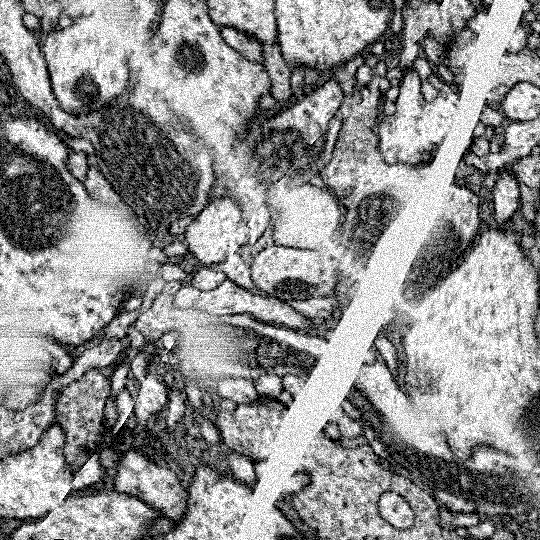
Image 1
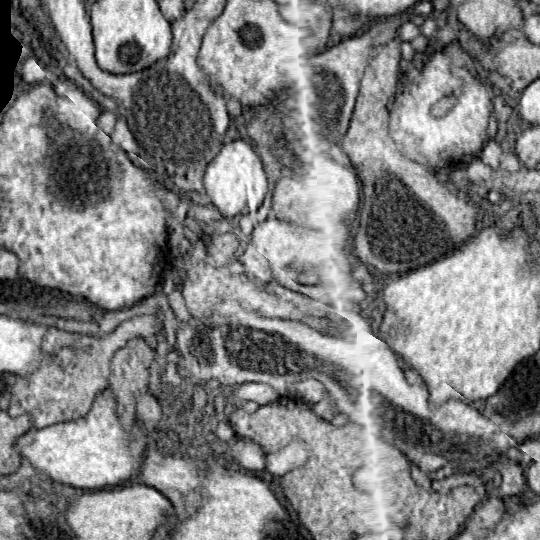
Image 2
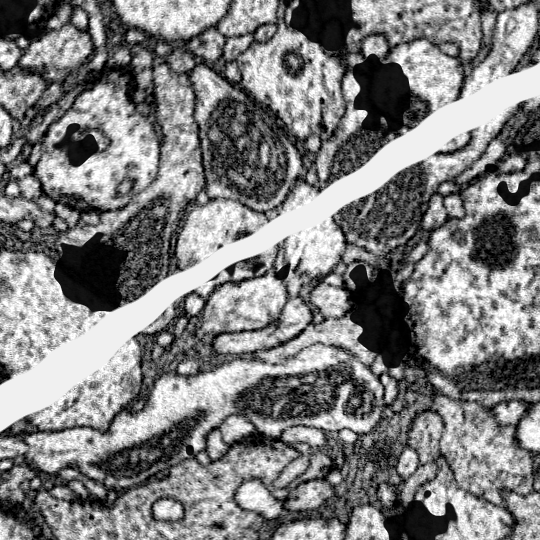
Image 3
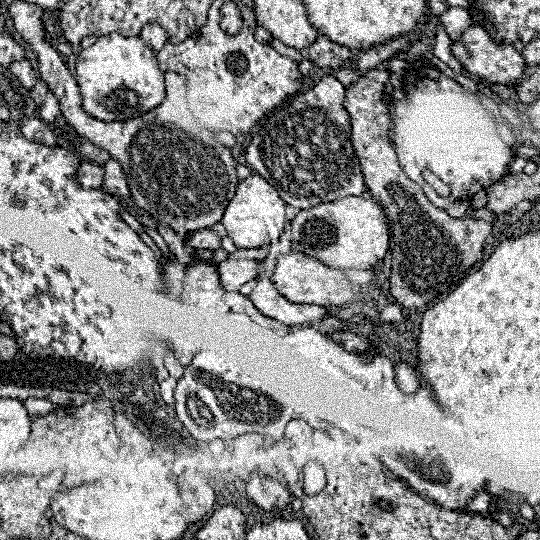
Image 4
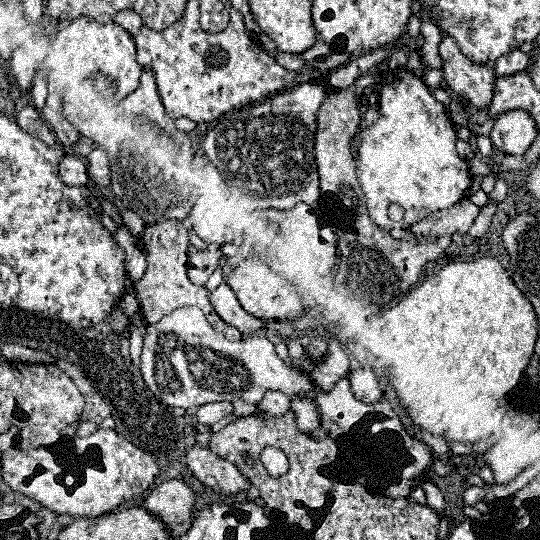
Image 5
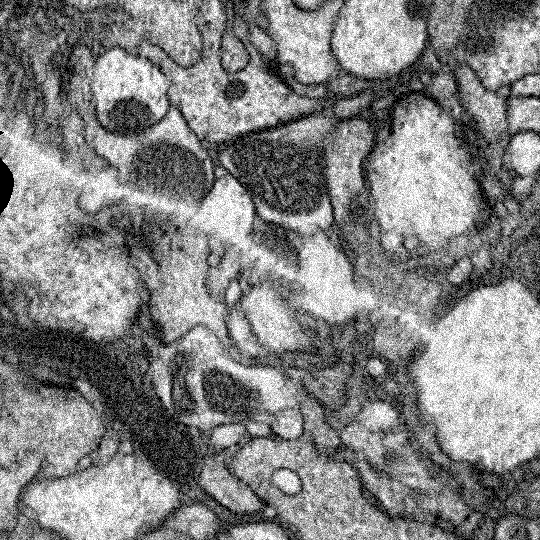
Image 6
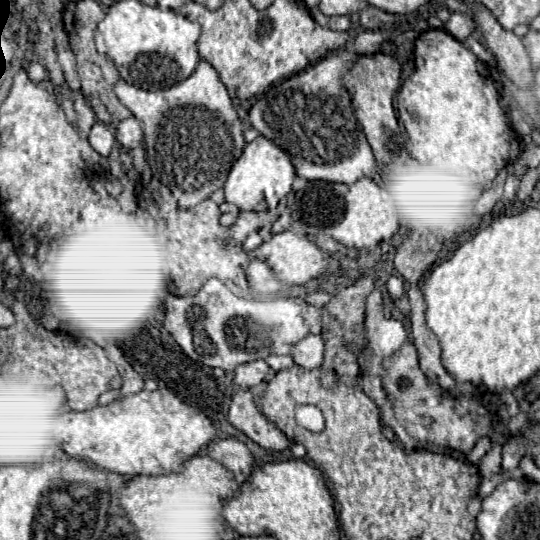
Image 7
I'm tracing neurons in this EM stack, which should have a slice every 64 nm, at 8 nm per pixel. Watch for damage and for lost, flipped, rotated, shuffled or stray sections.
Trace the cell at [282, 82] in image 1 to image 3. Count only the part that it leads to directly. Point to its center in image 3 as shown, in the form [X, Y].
[233, 48]

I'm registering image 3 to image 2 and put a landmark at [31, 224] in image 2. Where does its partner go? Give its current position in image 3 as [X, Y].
[539, 299]

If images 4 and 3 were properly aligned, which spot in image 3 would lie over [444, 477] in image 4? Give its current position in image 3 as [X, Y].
[116, 468]

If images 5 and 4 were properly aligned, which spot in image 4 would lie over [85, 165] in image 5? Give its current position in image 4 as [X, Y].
[96, 172]

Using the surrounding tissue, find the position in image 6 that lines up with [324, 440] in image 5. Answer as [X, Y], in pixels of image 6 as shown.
[340, 465]

